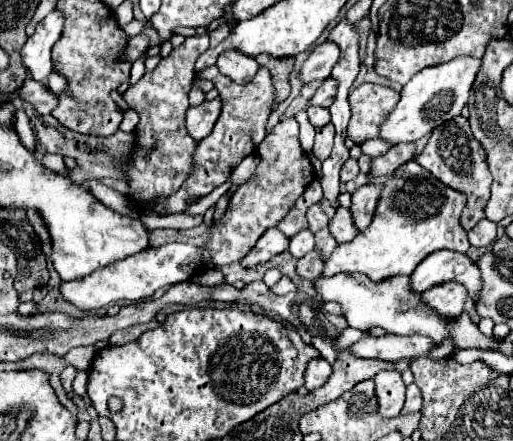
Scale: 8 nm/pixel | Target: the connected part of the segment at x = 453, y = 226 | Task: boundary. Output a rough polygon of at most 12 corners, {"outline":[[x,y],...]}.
{"outline":[[413,159],[387,177],[371,225],[321,277],[411,275],[465,253],[465,195]]}

